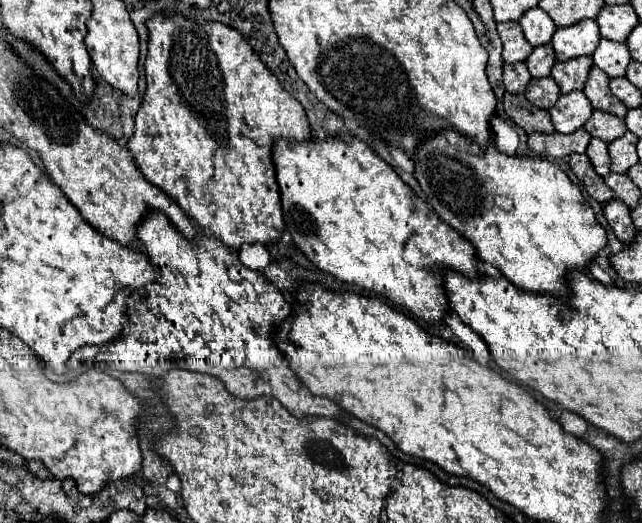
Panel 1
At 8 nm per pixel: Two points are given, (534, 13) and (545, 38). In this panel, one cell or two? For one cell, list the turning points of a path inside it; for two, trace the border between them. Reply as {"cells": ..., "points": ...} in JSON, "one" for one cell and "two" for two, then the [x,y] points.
{"cells":"one","points":[[545,25]]}

